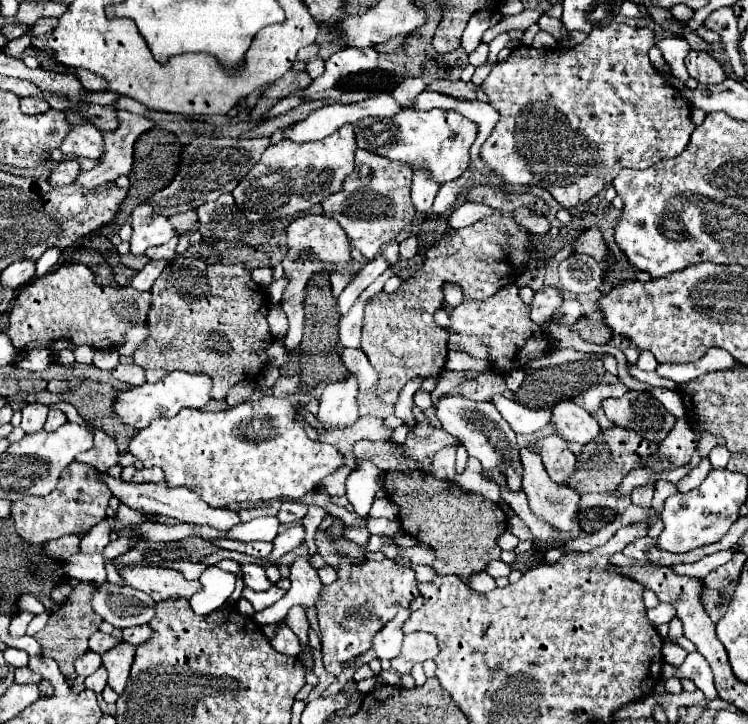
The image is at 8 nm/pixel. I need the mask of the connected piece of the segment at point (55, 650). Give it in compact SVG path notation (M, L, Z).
M80 582L76 586L76 590L70 594L70 598L56 612L50 614L48 624L40 632L34 634L34 638L38 640L38 644L42 648L42 656L54 658L66 678L74 676L74 660L88 650L88 638L90 638L90 634L94 634L98 630L98 626L102 624L102 618L90 606L92 594L94 594L92 584Z

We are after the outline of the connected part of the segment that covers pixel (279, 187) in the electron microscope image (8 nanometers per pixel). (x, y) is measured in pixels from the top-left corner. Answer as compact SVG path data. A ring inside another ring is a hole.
M344 124L340 130L336 130L334 134L330 134L328 138L324 138L320 142L296 144L290 140L282 140L276 146L266 148L260 162L238 182L232 196L250 222L270 220L270 216L272 218L296 216L300 212L310 210L314 204L320 204L326 196L340 192L346 174L352 174L352 170L354 170L354 152L356 152L356 140L354 140L354 126L352 124Z

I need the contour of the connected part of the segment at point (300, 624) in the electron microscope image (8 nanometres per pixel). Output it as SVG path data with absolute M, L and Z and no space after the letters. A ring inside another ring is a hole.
M294 606L290 612L288 612L288 618L286 618L286 624L292 628L292 632L300 638L300 644L306 648L308 646L308 620L306 620L306 612L302 606Z

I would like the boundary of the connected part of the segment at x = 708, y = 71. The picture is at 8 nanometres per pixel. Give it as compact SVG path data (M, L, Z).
M690 50L686 56L686 68L690 78L698 80L700 84L720 84L726 78L722 64L708 52Z

